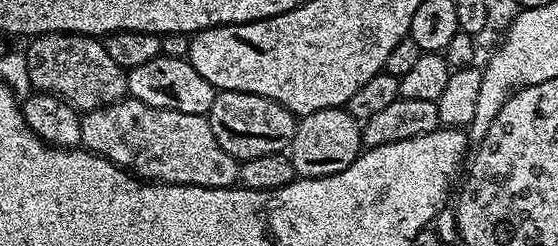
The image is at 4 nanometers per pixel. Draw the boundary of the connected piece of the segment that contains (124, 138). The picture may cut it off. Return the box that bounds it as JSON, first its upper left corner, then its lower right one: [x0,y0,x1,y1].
[80,96,240,188]

